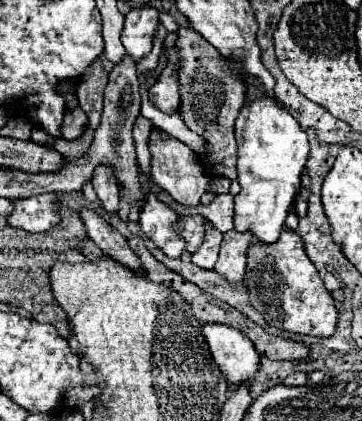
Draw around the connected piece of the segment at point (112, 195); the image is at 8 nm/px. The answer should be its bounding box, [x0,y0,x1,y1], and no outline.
[92,167,120,213]

